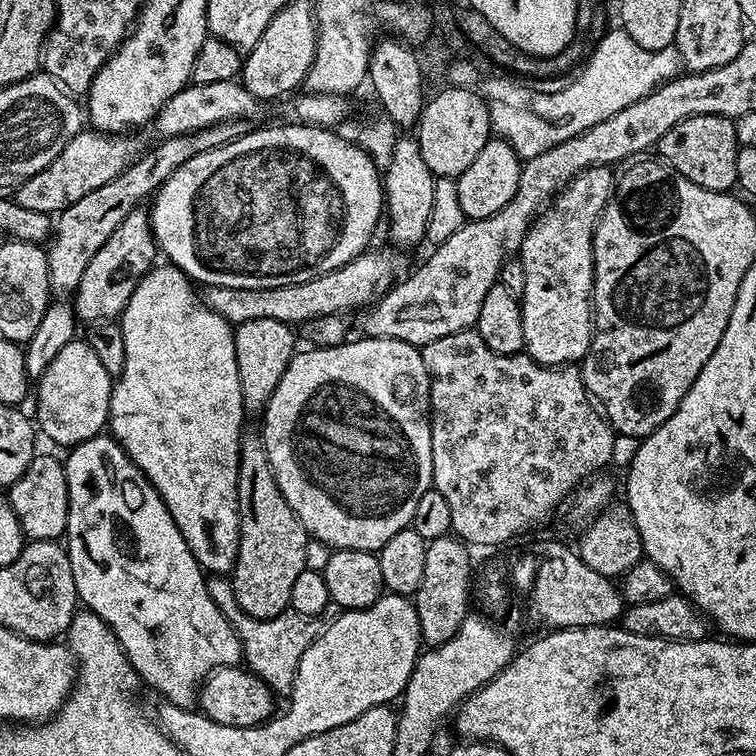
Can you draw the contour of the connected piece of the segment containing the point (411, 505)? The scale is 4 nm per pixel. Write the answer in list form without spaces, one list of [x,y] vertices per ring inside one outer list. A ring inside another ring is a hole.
[[[381,336],[359,339],[349,339],[343,344],[335,344],[329,348],[312,346],[309,347],[309,352],[297,351],[290,366],[286,366],[286,374],[282,374],[282,382],[278,382],[270,402],[264,407],[262,435],[264,449],[270,458],[274,478],[278,482],[278,490],[282,490],[282,498],[286,498],[286,502],[290,502],[290,510],[294,510],[294,514],[308,531],[309,537],[313,540],[321,540],[323,544],[327,544],[333,550],[349,548],[350,550],[379,553],[380,548],[386,546],[386,542],[390,542],[390,538],[394,538],[394,534],[398,534],[398,530],[411,525],[414,509],[422,499],[422,494],[426,494],[426,490],[432,487],[430,381],[428,381],[424,357],[417,345]]]

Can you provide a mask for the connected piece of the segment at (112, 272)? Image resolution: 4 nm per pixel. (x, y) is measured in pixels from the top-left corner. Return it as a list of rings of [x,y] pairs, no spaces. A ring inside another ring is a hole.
[[[143,207],[130,210],[130,214],[126,214],[126,218],[122,218],[118,230],[114,230],[114,234],[110,234],[110,238],[106,238],[102,250],[98,250],[98,254],[94,254],[94,258],[90,258],[90,266],[86,266],[86,271],[82,274],[82,282],[78,282],[74,293],[77,321],[84,323],[85,320],[88,326],[95,326],[101,322],[112,322],[119,318],[126,310],[126,306],[130,302],[130,294],[134,294],[140,279],[157,263],[156,256],[158,257],[158,245],[156,236],[152,233],[151,215]]]

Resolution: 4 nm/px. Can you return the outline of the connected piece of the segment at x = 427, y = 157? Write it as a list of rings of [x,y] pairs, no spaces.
[[[468,86],[444,88],[436,97],[425,103],[414,132],[414,139],[420,144],[422,159],[437,178],[455,178],[478,158],[482,146],[494,132],[489,101],[479,91]]]

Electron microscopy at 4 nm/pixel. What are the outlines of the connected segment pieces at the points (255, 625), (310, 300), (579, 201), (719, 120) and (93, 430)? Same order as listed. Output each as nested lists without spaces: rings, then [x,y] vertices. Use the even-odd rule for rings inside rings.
[[[212,574],[207,577],[210,598],[214,598],[214,606],[222,610],[226,622],[240,639],[240,650],[243,663],[252,675],[268,685],[273,693],[291,693],[294,686],[294,674],[298,670],[298,662],[302,662],[302,654],[318,635],[317,621],[307,616],[299,616],[297,612],[286,611],[269,620],[259,620],[242,610],[234,598],[231,579],[224,574]]]
[[[391,247],[388,248],[381,252],[365,250],[346,266],[330,270],[301,284],[269,288],[231,288],[210,284],[203,289],[202,299],[210,310],[214,310],[214,314],[222,314],[222,318],[226,318],[228,324],[233,326],[250,322],[253,318],[274,318],[278,322],[298,326],[302,320],[311,322],[319,316],[348,314],[351,308],[360,308],[368,303],[371,305],[397,283],[400,270],[404,266],[404,260],[400,257],[403,255]]]
[[[611,167],[588,168],[579,172],[564,189],[556,193],[552,203],[537,215],[526,234],[518,259],[526,272],[526,286],[520,300],[524,352],[540,364],[572,366],[583,361],[592,341],[594,313],[592,310],[592,282],[596,279],[592,239],[602,210],[612,197],[614,172]]]
[[[714,114],[691,116],[678,122],[674,130],[666,130],[658,145],[663,163],[690,178],[690,182],[715,192],[732,192],[737,187],[739,149],[735,123],[727,116]]]
[[[73,338],[58,350],[54,362],[35,381],[35,423],[39,431],[49,436],[56,444],[75,446],[105,431],[110,410],[110,398],[114,377],[106,374],[98,354],[83,339]],[[41,428],[41,429],[40,429]]]

